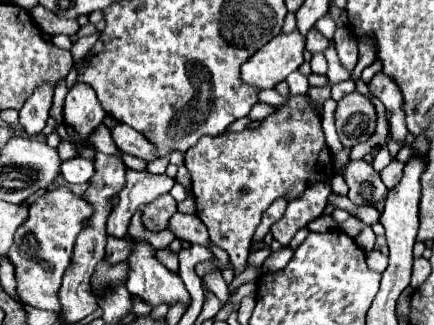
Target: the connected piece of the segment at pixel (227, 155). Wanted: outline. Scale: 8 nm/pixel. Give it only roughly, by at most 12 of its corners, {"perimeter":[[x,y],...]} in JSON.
{"perimeter":[[328,84],[256,130],[203,136],[184,164],[196,216],[246,268],[262,212],[330,180],[320,116]]}

